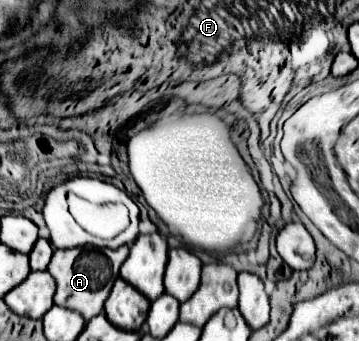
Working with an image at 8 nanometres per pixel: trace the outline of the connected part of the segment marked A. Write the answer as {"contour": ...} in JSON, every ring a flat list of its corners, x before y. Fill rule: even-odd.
{"contour":[[74,248,74,250,54,250,52,260,48,264,48,272,56,280,56,294,54,304,62,308,70,308,74,312,80,312,84,320,90,320,92,316,100,314,104,308,104,300,108,298,112,290,112,282,116,280,108,256,98,248]]}

